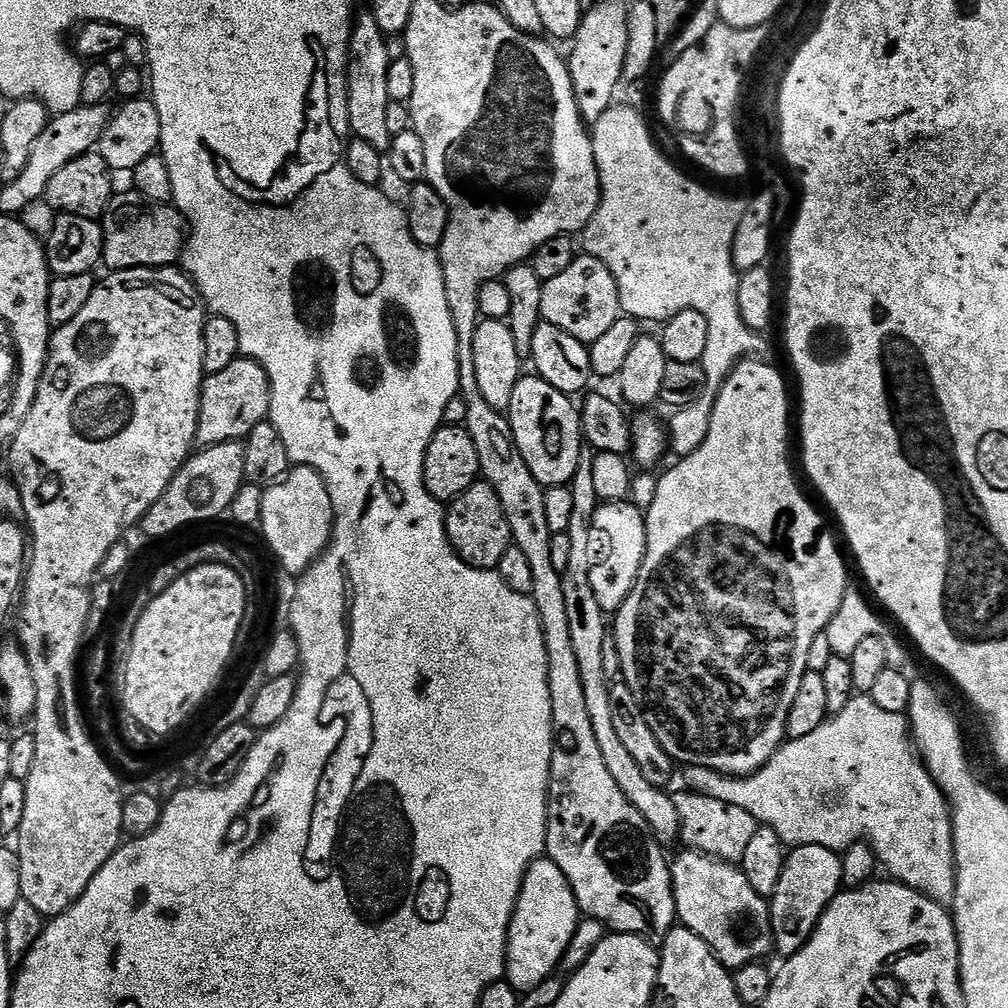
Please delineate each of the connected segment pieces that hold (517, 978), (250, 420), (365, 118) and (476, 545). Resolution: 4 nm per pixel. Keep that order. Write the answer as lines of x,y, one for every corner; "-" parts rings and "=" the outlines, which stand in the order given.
547,858
535,860
524,876
516,909
508,924
506,981
517,994
534,990
538,982
559,969
562,954
566,946
570,946
570,938
574,938
574,930
581,919
580,907
562,870
=
238,358
230,362
226,370
218,370
213,376
205,375
204,385
200,387
196,444
200,448
212,448
216,444
243,441
258,422
269,419
271,393
268,375
256,360
=
371,14
357,15
352,26
348,47
348,126
351,135
362,142
370,142
382,154
392,143
390,129
386,126
386,70
390,63
386,54
386,37
378,30
=
483,482
472,484
447,505
444,528
457,556
471,568
499,569
502,554
513,547
512,531
506,522
506,514
502,514
502,502
498,502
498,494
494,494
491,486

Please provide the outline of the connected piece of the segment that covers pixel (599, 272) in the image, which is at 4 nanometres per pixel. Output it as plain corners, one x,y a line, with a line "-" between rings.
587,254
577,255
574,262
558,278
543,281
542,306
540,314
543,323
558,326
558,330
566,330
570,338
578,338
585,346
591,346
614,326
614,322
622,319
620,299
618,298
618,282
614,282
614,274
598,258

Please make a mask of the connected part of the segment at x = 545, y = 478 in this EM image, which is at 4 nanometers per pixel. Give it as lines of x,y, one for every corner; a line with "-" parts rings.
535,374
521,375
510,397
506,415
512,427
512,437
522,458
526,458
526,466
530,466
530,474
534,474
545,488
571,485
578,470
582,433
580,414
577,405
572,403
565,392
554,390
550,382

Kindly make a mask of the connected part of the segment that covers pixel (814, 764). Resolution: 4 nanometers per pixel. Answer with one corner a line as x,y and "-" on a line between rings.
866,694
853,695
850,702
842,711
829,715
828,719
818,726
818,730
813,730
811,734
806,734
806,738
788,740
780,745
779,750
765,762
757,772
751,772
749,776
723,776
720,772
715,772
709,768
689,768
685,767
683,787
689,792
703,797
714,798
715,801
726,802
727,805
738,806
741,810
753,816
757,825
765,828
772,828
781,842
786,846
798,848
802,846
824,846
839,854
843,854
850,846
858,843
866,843
871,846
876,855
879,867
884,868
889,877
898,884
905,884
910,890
930,898
935,904
945,906
951,905
956,898
956,855
954,854
954,834
952,833
952,809
944,792
936,784
936,779
928,772
927,766
920,758
920,753
912,739
910,725
907,715
893,714
887,710
881,710

